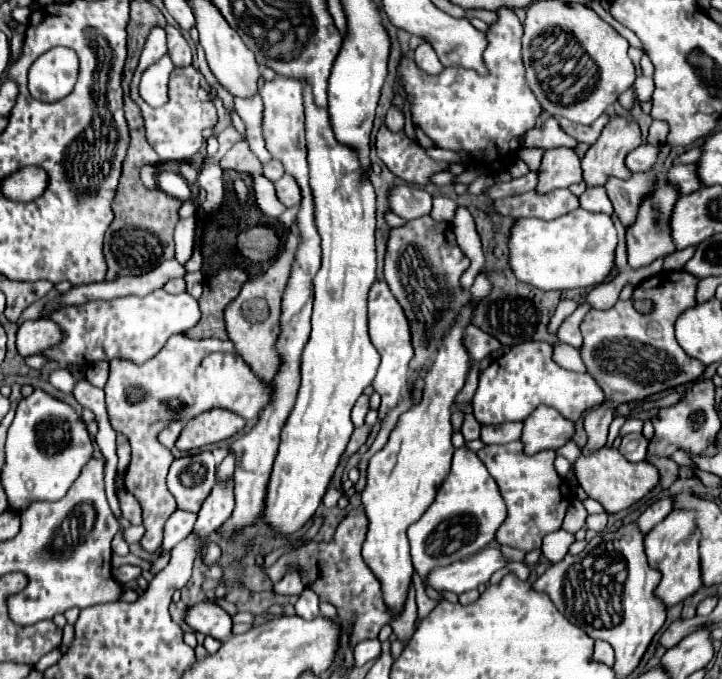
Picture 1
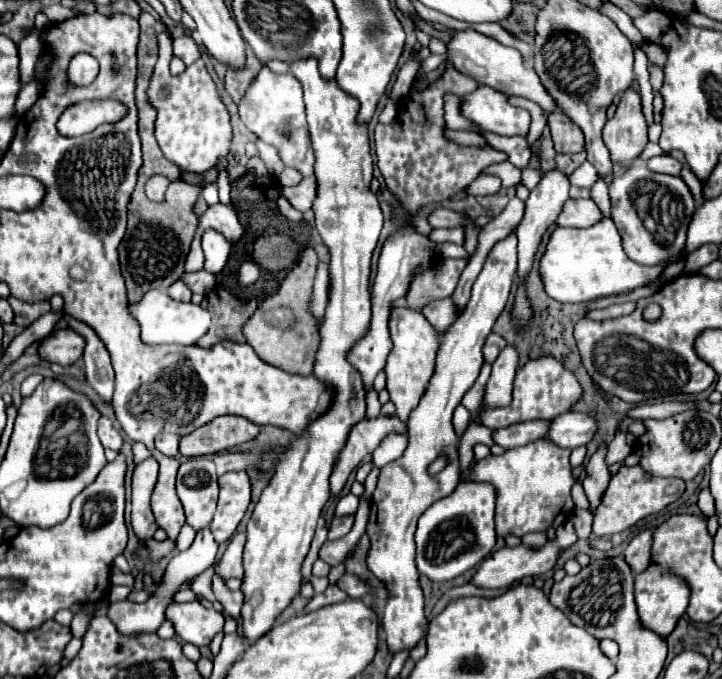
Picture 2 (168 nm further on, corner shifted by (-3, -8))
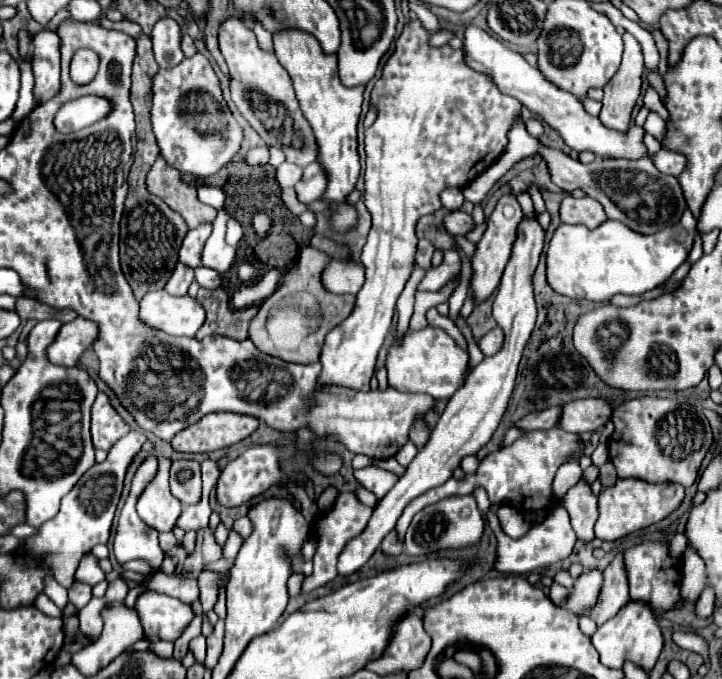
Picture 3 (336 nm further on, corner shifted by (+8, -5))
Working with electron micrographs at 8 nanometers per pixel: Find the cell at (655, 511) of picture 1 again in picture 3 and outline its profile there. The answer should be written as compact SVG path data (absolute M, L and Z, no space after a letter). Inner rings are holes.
M618 554L602 574L604 574L604 586L600 590L600 602L596 602L592 610L584 610L582 614L582 616L590 616L598 626L614 618L630 602L622 554Z

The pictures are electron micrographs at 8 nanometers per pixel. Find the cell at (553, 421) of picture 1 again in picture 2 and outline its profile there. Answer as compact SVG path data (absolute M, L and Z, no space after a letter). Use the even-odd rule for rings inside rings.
M567 411L555 419L551 419L551 429L547 433L547 439L555 445L561 445L565 449L575 449L581 445L587 445L595 433L595 421L577 411Z

